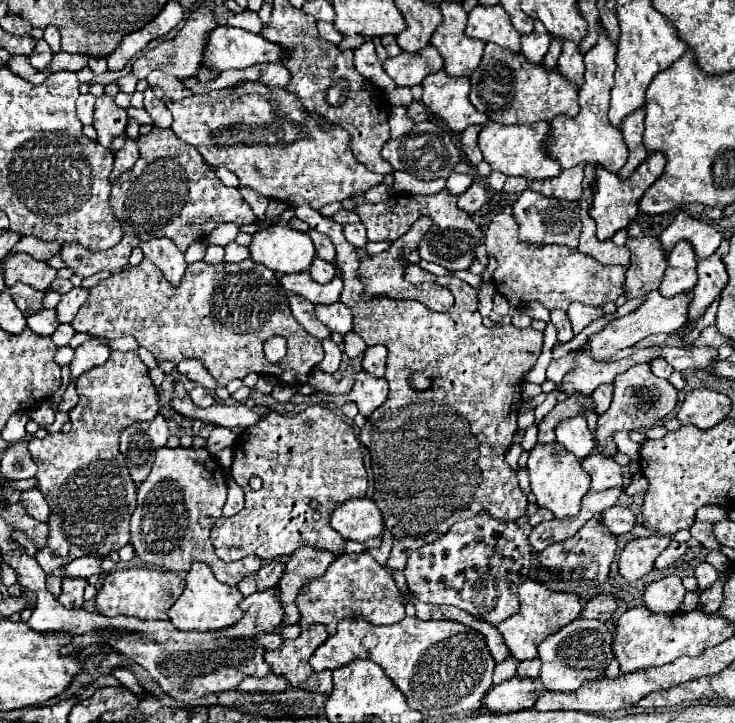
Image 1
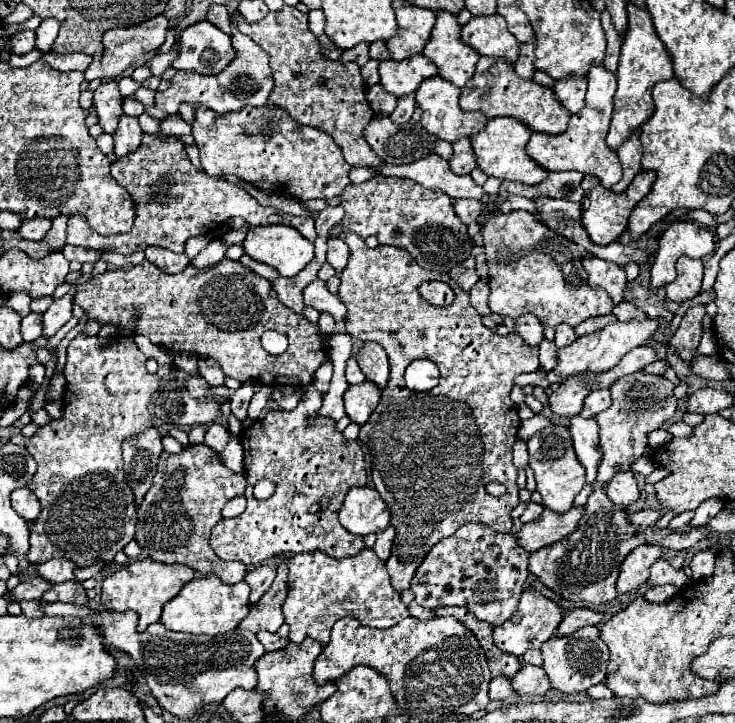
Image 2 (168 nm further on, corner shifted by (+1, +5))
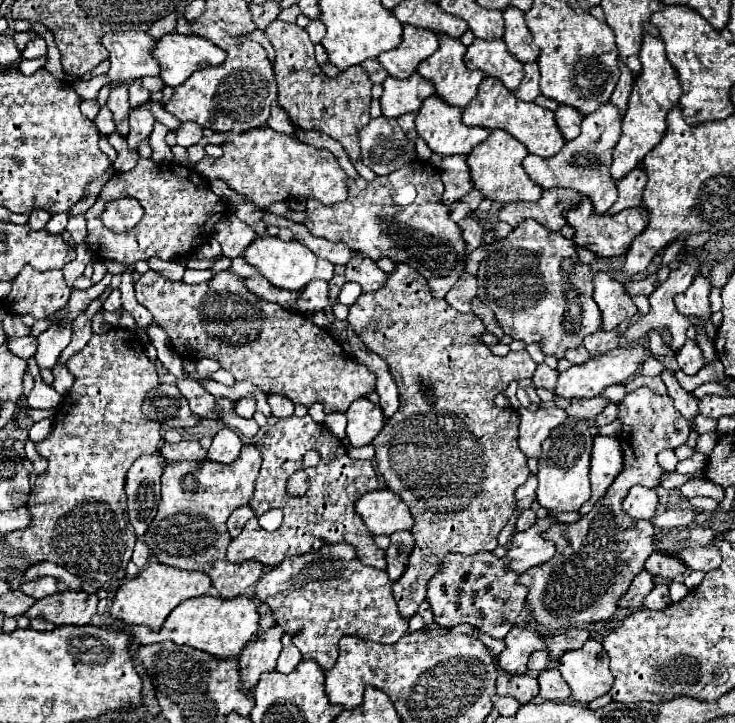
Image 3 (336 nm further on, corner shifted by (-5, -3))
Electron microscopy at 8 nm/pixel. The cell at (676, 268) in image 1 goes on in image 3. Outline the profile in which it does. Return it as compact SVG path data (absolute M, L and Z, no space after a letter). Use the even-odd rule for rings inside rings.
M696 276L694 282L690 284L690 288L682 294L676 296L676 308L680 314L684 316L698 316L698 318L706 318L706 326L704 330L710 334L710 338L716 334L714 324L710 322L710 304L708 304L708 296L710 296L710 282L704 276Z

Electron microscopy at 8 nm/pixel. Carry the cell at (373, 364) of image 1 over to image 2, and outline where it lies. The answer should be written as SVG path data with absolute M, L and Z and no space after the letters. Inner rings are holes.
M364 342L364 346L356 354L356 360L366 380L374 382L378 388L386 388L388 374L390 374L388 356L378 342Z

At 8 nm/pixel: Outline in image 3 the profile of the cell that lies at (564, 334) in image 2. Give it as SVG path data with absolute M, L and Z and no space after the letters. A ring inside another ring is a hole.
M578 346L578 348L574 348L574 350L566 350L566 360L570 362L570 364L582 364L582 362L586 362L588 360L588 350L584 348L584 346Z

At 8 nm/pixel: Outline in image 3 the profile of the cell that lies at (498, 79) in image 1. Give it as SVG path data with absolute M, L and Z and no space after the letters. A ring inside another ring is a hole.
M486 76L482 80L478 94L462 110L462 120L466 126L482 126L488 130L494 130L494 128L506 130L506 132L514 134L514 138L518 138L528 148L530 154L538 154L542 158L550 158L550 156L558 154L558 150L566 144L566 140L562 138L562 132L558 130L558 124L554 122L552 110L542 108L536 102L518 100L512 90L506 90L502 86L502 82L498 82L498 78L490 78L490 76Z

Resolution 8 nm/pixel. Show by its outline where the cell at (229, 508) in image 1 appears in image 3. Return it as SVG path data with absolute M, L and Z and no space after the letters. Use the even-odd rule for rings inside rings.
M250 506L234 510L234 514L228 518L228 532L230 532L230 536L236 538L250 518L254 518L254 510Z

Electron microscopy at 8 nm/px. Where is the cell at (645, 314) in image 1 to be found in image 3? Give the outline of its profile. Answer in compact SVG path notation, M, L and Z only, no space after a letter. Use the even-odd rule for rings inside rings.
M632 344L632 346L608 350L606 354L602 354L602 358L594 358L592 356L588 362L570 366L566 372L562 372L560 378L558 378L558 384L556 384L554 392L560 394L560 396L564 396L564 398L572 398L572 396L594 398L594 396L600 394L602 388L606 388L610 384L626 382L638 370L638 366L644 362L644 358L646 358L646 348L642 344Z

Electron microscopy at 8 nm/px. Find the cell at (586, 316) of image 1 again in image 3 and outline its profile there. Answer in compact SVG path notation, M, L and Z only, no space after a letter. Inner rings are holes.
M614 328L610 332L599 330L586 336L583 340L583 345L591 356L599 357L608 352L608 350L618 347L618 342L620 342L620 332L618 332L618 328Z

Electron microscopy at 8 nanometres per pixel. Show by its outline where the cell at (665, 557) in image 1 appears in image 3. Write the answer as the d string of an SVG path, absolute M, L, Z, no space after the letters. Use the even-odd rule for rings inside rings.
M664 582L656 584L654 590L646 596L644 600L644 608L648 610L664 610L666 606L670 606L670 594L668 594L668 586Z

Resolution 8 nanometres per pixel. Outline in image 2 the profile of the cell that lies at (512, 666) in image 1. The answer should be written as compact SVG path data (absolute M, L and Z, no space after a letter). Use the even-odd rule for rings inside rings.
M504 676L492 678L492 682L490 682L490 700L506 700L506 698L510 698L514 694L516 692L514 692L512 684Z

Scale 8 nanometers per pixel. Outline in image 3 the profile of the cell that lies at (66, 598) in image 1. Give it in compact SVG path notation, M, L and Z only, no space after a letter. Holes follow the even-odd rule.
M66 590L66 594L56 592L38 600L28 612L28 618L40 616L56 626L62 624L90 624L92 616L96 614L98 596L88 594L84 590Z

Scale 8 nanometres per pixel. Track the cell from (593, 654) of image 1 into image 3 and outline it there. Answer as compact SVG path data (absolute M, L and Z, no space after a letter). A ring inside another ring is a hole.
M588 640L580 650L568 650L566 654L562 654L562 658L558 658L556 668L562 674L562 678L566 680L566 684L572 690L572 698L580 704L588 704L594 698L606 694L612 688L612 674L610 674L610 658L604 650L604 646L598 640Z

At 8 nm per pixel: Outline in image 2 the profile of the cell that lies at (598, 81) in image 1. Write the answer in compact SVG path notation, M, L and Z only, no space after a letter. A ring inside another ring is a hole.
M592 66L588 74L588 92L586 92L586 106L580 114L574 114L570 118L568 130L558 136L548 134L532 134L530 142L526 146L526 154L540 164L548 172L560 172L560 170L576 170L580 174L592 174L600 180L604 188L612 188L622 178L622 166L616 158L616 152L608 150L606 146L606 134L610 128L612 118L612 98L616 92L616 76L608 72L604 66Z

